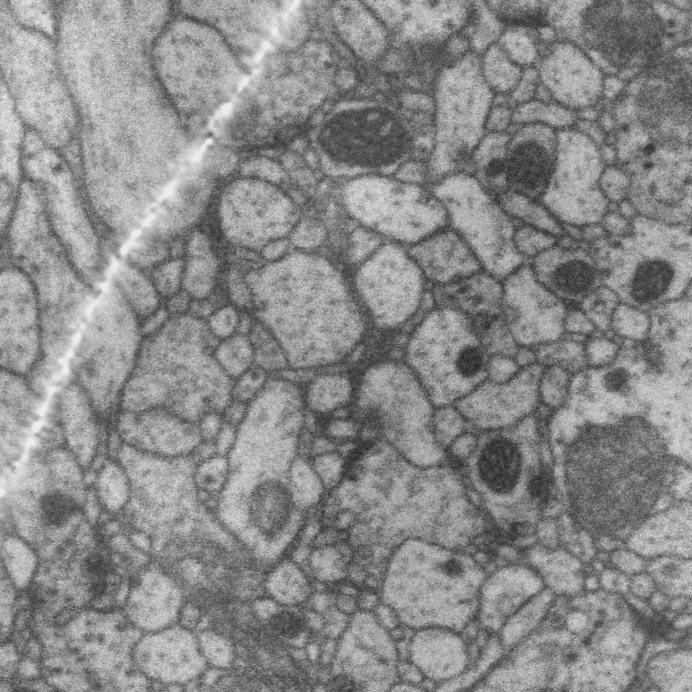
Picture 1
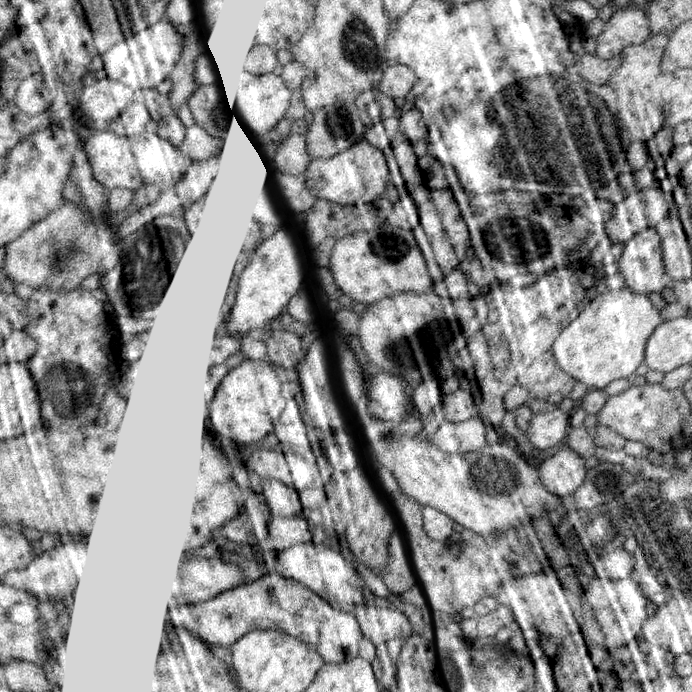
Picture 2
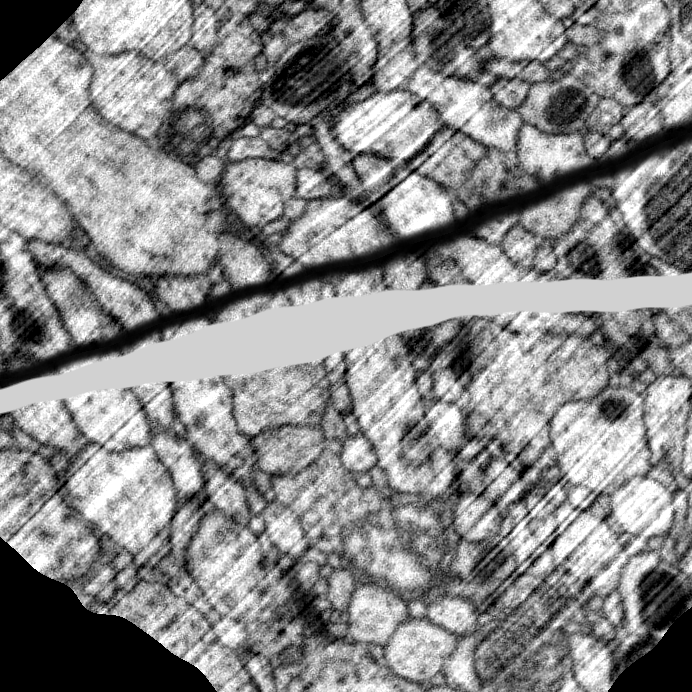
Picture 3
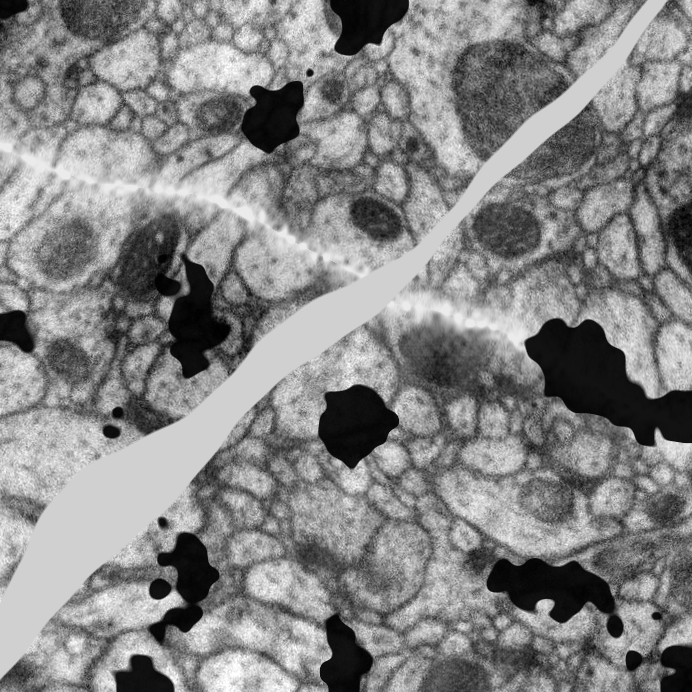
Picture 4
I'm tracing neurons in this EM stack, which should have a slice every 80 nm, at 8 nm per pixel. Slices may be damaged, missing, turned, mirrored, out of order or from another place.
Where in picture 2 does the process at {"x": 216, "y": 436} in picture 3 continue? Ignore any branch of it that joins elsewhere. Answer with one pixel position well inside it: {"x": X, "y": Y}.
{"x": 329, "y": 575}

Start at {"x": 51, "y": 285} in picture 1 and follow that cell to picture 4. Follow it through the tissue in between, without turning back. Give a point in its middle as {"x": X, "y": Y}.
{"x": 319, "y": 657}

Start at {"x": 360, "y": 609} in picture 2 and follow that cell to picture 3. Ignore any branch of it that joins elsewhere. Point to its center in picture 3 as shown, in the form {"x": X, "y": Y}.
{"x": 228, "y": 496}

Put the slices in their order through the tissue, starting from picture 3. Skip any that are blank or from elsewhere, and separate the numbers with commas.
3, 1, 2, 4

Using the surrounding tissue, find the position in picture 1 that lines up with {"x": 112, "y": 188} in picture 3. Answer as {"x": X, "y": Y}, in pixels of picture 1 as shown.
{"x": 124, "y": 137}

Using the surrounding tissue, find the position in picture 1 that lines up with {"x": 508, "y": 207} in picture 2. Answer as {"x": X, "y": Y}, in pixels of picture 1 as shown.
{"x": 534, "y": 452}

